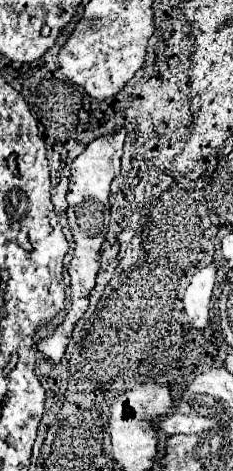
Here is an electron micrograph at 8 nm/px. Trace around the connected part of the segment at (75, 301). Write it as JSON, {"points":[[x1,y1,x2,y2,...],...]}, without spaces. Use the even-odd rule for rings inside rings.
{"points":[[119,129,113,135,101,135,93,139,85,151,71,163,71,177,69,177,69,191,67,191,67,203,69,203,69,227,75,237,75,251,73,259,69,263,69,275,71,275,71,307,59,327,55,327,53,335,39,339,37,349,53,363,59,363,65,347,71,339,71,331,75,323,81,319,89,305,89,291,95,285,95,275,99,271,99,253,101,243,105,239,105,221,109,221,109,185,119,175,119,159,123,153,123,141,125,141,125,129]]}

